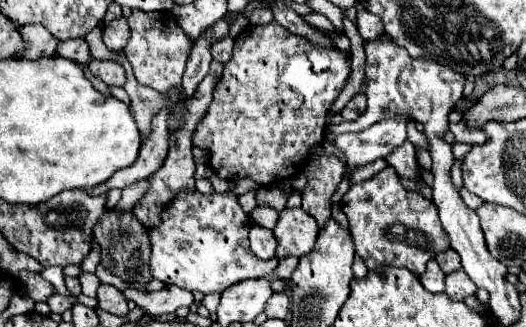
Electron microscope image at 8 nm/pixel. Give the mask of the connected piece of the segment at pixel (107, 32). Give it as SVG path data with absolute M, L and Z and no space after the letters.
M124 16L112 20L112 22L106 22L102 24L102 38L104 38L104 44L108 46L108 50L112 52L120 52L128 38L130 38L130 28L128 28L128 20Z

